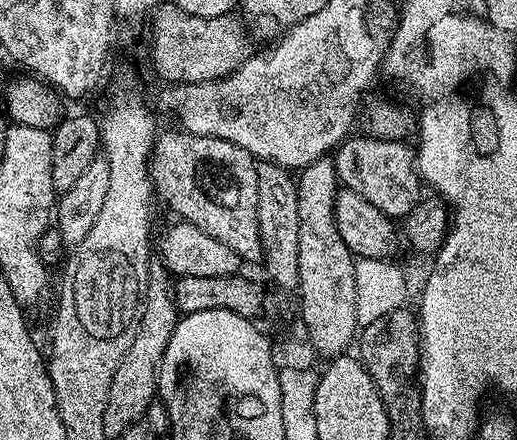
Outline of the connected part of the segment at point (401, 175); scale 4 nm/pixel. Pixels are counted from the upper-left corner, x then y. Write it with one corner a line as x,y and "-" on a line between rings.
367,134
354,136
344,140
333,152
335,173
339,175
340,185
353,190
353,194
361,194
361,198
365,198
365,202
377,206
377,210
381,210
386,216
402,218
409,215
421,199
421,193
419,193
421,177
417,167
416,153
412,149
410,152
403,140
381,140

